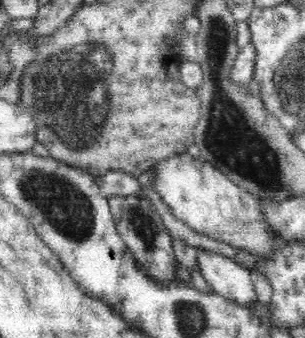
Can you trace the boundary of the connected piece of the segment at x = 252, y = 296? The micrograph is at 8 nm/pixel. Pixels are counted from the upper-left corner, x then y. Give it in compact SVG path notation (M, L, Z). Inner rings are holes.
M197 249L197 270L201 272L208 285L216 294L236 303L254 306L258 301L251 271L236 261L214 254L208 250Z

